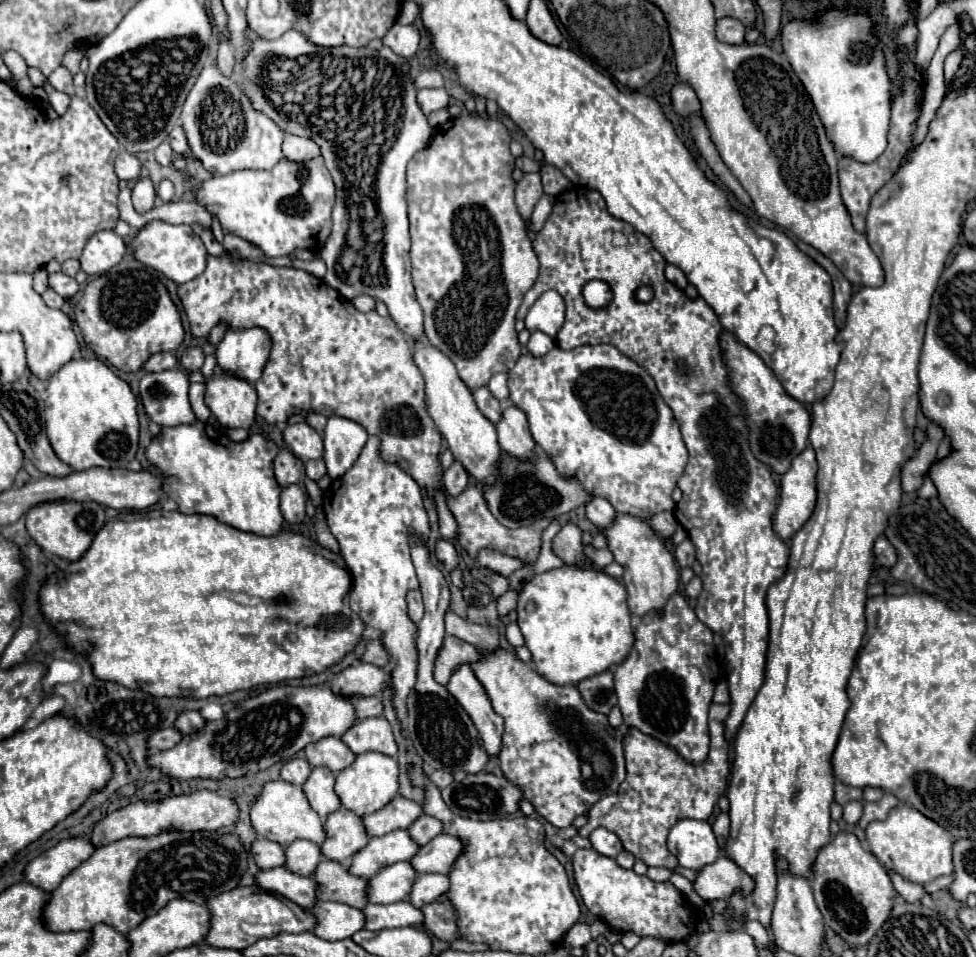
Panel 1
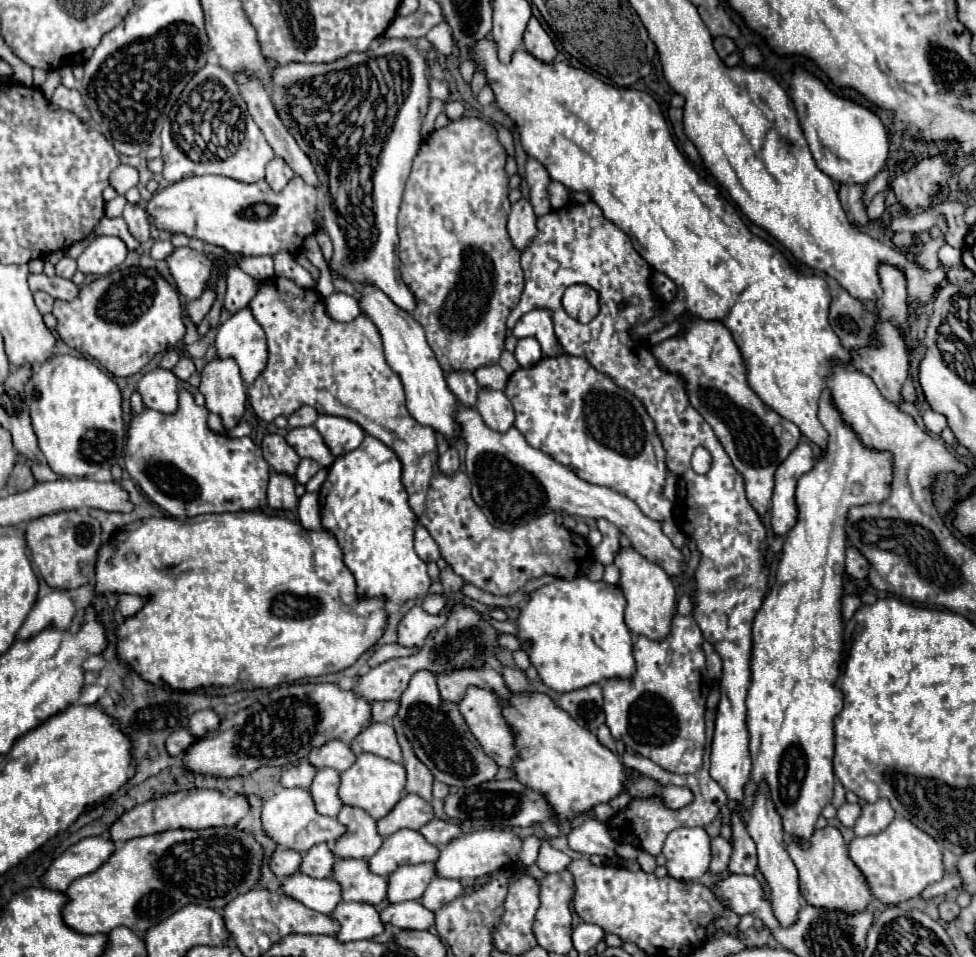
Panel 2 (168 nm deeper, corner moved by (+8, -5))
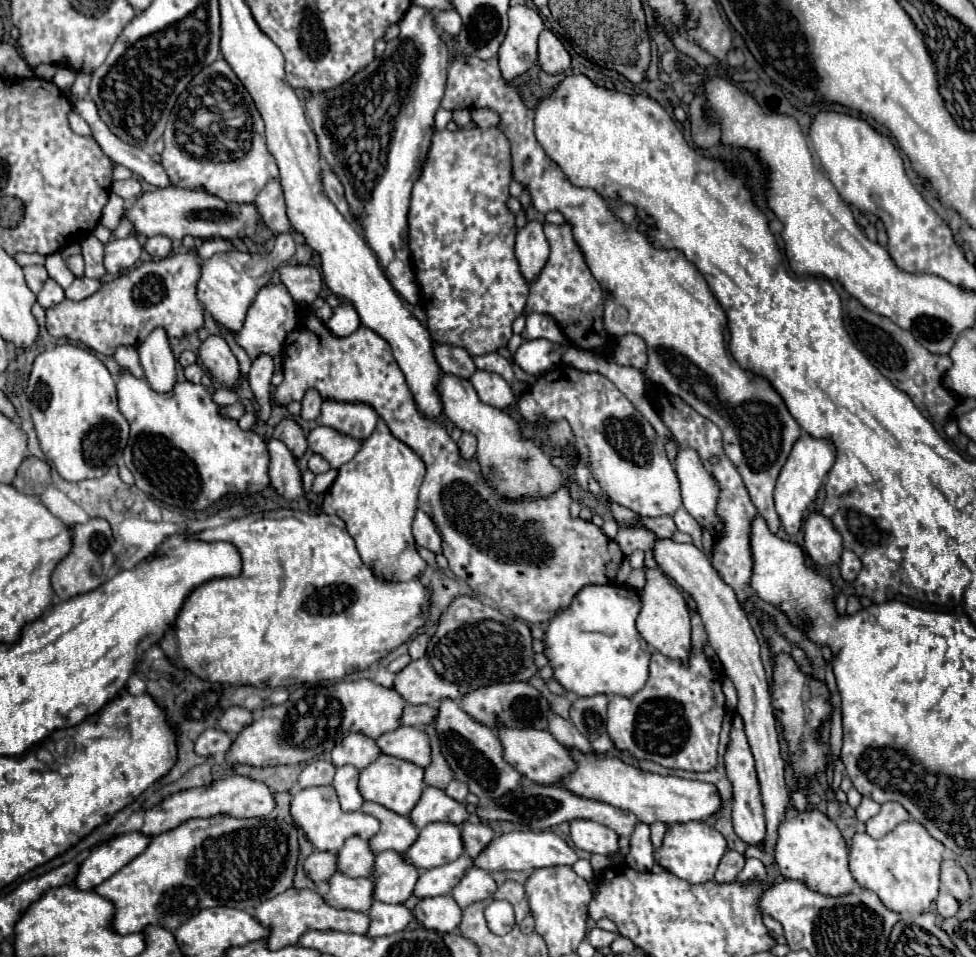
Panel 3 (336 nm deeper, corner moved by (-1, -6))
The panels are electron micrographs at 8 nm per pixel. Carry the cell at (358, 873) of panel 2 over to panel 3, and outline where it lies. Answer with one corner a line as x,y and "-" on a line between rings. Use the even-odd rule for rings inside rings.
381,852
375,856
373,862
373,900
387,904
403,904
413,894
417,878
419,870
411,864
405,864
399,852

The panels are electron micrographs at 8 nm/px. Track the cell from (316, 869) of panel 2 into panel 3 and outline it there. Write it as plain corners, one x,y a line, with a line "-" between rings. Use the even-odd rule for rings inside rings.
351,836
345,840
343,848
337,852
337,872
357,878
357,876
371,876
375,854
369,850
365,840

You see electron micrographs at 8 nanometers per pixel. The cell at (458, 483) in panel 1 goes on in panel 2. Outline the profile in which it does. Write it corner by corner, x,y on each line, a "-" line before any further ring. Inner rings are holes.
450,447
450,449
440,457
438,467
440,467
440,471
446,473
446,475
452,475
452,473
458,471
458,467
460,467
460,459
458,459
458,451
456,451
456,447

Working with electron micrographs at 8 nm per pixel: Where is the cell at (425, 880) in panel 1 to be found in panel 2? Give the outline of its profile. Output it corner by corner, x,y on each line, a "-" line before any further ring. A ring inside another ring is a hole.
434,877
432,883
428,885
426,893
422,895
420,903
430,909
436,911
440,907
444,907
446,903
454,901
458,895
464,893
464,885
460,879
442,879
442,877

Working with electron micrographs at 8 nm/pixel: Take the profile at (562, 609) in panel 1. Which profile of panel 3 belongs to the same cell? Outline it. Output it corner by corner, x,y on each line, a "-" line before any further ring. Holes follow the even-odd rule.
591,584
581,588
569,606
557,610
545,628
545,656
553,668
553,678
575,696
595,696
595,694
621,694
633,696
647,682
647,666
649,666
649,646
641,640
635,618
641,610
641,600
637,590
625,588
619,584

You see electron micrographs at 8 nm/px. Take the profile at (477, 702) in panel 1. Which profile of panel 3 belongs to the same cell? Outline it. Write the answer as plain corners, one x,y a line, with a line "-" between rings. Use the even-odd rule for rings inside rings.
497,724
495,732
503,746
503,758
525,778
537,784
555,784
561,776
569,774
575,768
575,762
567,754
567,750
551,736
547,730
537,728
509,728
505,724

